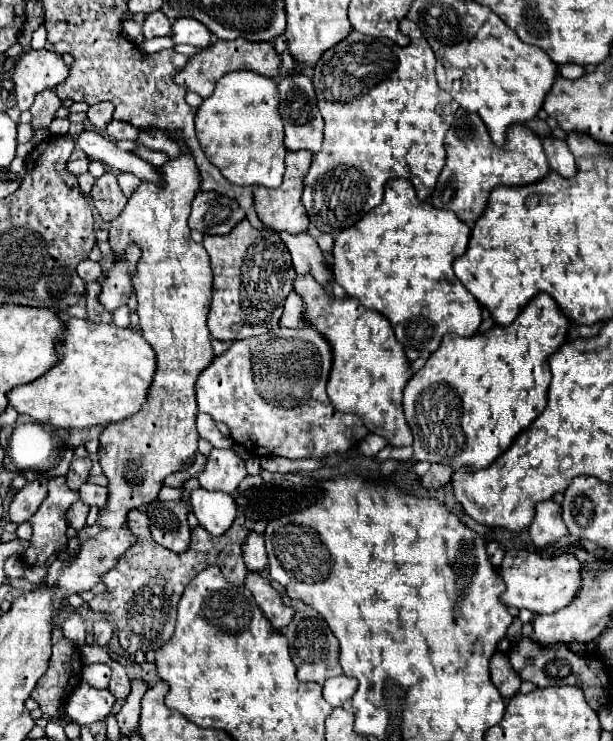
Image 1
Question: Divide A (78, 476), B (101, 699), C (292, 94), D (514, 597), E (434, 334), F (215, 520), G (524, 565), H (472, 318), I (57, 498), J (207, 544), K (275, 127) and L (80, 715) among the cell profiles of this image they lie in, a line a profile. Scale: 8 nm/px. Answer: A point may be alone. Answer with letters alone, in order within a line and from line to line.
A
B L
C
D G
E H
F
I
J
K

